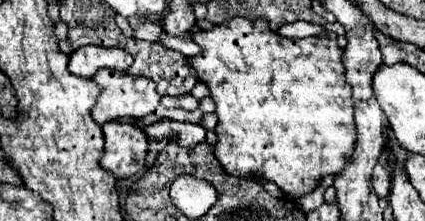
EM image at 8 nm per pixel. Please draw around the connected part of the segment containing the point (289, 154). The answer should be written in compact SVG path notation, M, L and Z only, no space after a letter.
M235 16L235 18L227 20L225 24L213 26L211 30L189 32L189 38L201 48L201 54L187 58L187 64L199 76L199 80L209 88L211 98L217 104L215 114L219 118L219 124L215 128L215 134L217 134L215 158L221 162L221 166L225 168L227 174L231 174L231 176L259 174L265 180L273 180L283 192L289 192L289 194L295 194L295 196L303 196L303 194L313 190L315 180L319 180L319 178L323 178L327 174L339 174L341 172L347 156L355 148L355 122L353 122L351 88L345 84L345 78L343 78L343 64L341 64L343 50L337 46L335 40L331 40L327 36L321 36L321 38L319 36L309 36L309 38L291 40L291 38L285 38L285 36L277 34L275 30L271 30L267 20L247 20L243 16Z

